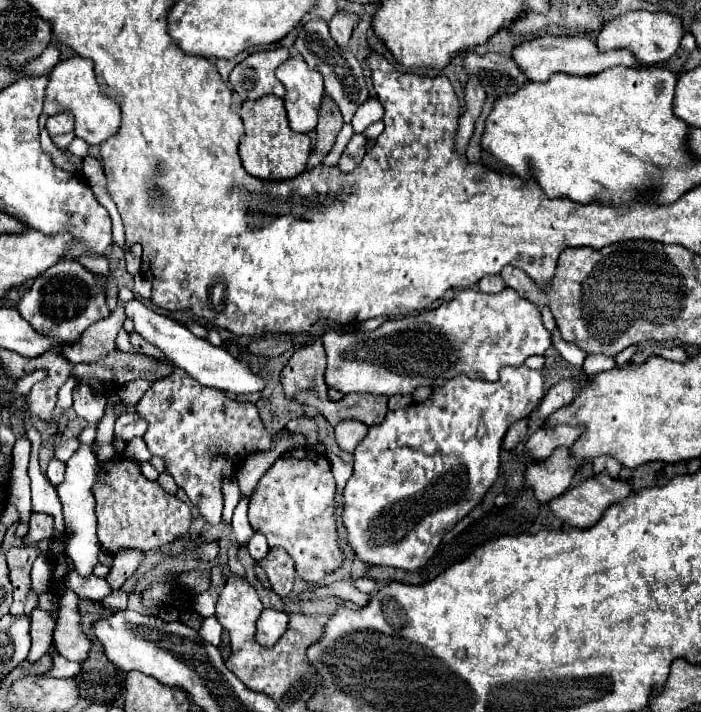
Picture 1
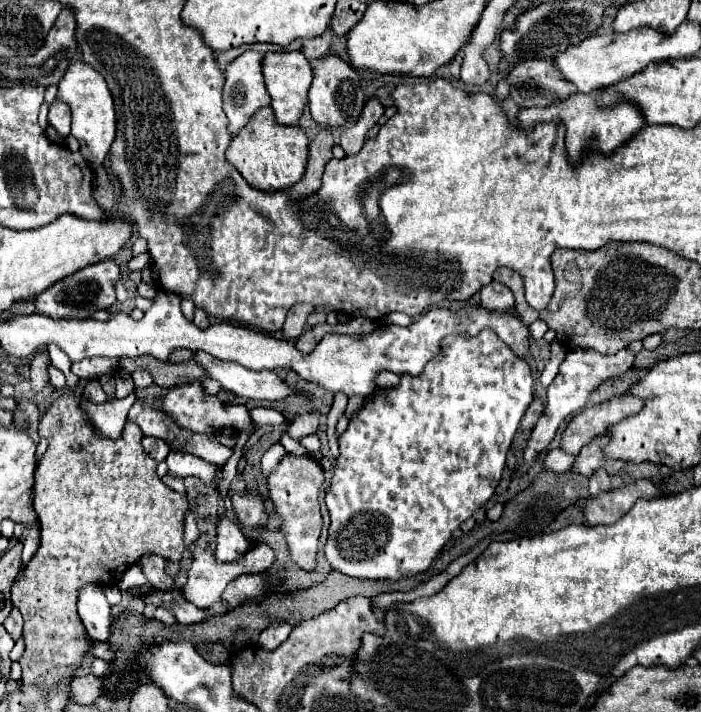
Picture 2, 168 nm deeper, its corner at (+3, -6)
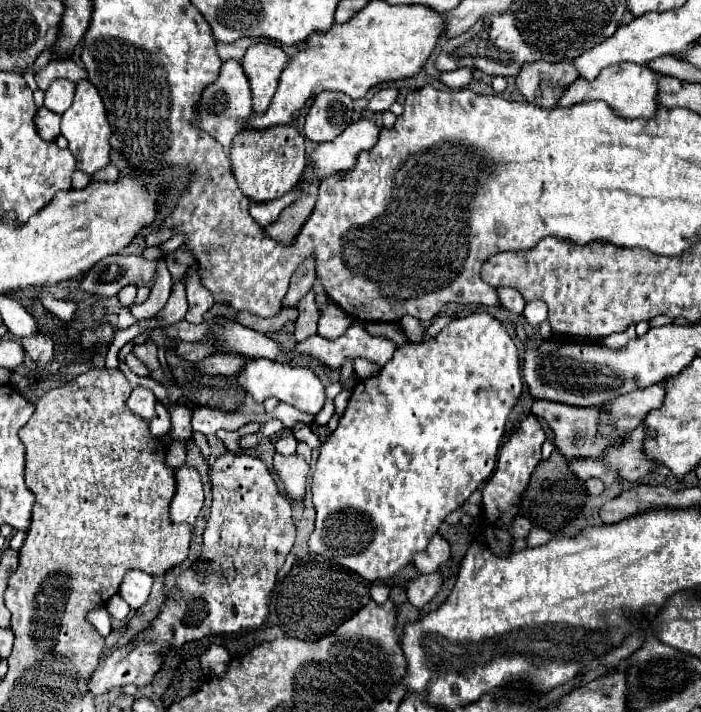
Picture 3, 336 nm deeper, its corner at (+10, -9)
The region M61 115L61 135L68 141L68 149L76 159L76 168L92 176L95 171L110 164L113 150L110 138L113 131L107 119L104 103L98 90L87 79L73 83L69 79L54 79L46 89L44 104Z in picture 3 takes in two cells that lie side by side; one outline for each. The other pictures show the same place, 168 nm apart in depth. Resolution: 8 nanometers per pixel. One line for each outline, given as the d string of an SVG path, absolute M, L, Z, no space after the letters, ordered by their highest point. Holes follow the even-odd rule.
M54 79L46 89L44 104L50 111L63 115L72 106L77 83L69 79Z
M87 79L76 85L72 106L61 115L61 135L68 141L68 149L76 159L76 168L92 176L95 171L110 164L113 150L110 138L113 131L107 119L104 103L98 90Z

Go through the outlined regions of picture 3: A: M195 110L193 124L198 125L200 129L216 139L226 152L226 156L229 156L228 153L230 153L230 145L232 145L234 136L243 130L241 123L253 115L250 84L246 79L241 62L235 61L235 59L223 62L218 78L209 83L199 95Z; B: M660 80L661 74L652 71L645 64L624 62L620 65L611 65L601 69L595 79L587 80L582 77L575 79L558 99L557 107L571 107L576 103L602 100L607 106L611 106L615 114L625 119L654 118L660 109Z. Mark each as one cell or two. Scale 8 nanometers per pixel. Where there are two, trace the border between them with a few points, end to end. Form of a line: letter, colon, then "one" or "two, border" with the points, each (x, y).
A: one
B: one

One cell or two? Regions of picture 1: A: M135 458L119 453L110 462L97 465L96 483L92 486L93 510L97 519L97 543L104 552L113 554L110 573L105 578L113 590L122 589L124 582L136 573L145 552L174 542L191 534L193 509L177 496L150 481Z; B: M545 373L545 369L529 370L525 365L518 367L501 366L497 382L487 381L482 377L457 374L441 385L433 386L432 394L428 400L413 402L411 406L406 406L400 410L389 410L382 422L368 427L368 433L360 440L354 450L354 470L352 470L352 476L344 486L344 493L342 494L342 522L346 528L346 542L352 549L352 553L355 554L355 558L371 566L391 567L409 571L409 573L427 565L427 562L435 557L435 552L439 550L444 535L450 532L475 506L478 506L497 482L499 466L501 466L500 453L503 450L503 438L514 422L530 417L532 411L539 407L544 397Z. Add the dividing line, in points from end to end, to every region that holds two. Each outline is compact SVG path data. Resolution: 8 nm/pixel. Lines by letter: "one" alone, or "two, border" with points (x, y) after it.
A: two, border (145, 551), (128, 548), (114, 555)
B: one

